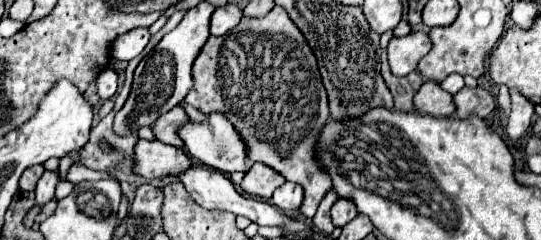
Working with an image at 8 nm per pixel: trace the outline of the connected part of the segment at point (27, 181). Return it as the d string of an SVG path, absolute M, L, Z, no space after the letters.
M41 164L27 168L27 170L23 172L21 180L19 180L19 188L21 188L21 190L25 190L25 192L33 192L33 190L35 190L37 180L39 180L39 178L41 178L41 174L43 174L43 170L45 170L45 168L43 168Z

